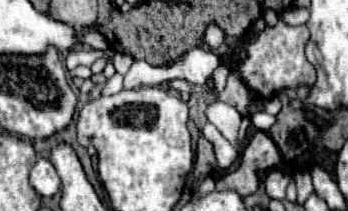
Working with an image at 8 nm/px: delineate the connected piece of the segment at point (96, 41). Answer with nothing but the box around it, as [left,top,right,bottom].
[82,33,108,49]

